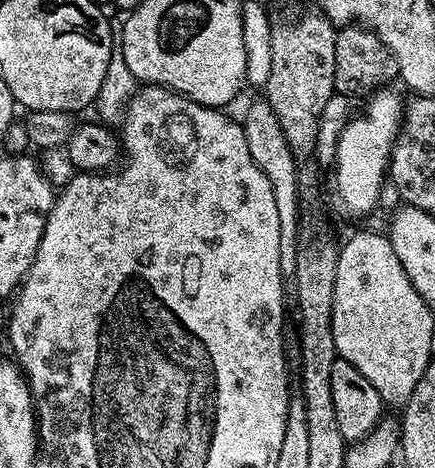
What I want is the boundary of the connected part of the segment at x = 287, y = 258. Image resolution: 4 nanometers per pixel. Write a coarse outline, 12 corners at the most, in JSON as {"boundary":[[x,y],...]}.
{"boundary":[[264,98],[245,113],[251,157],[271,182],[282,266],[296,262],[299,174],[281,156],[281,126]]}

